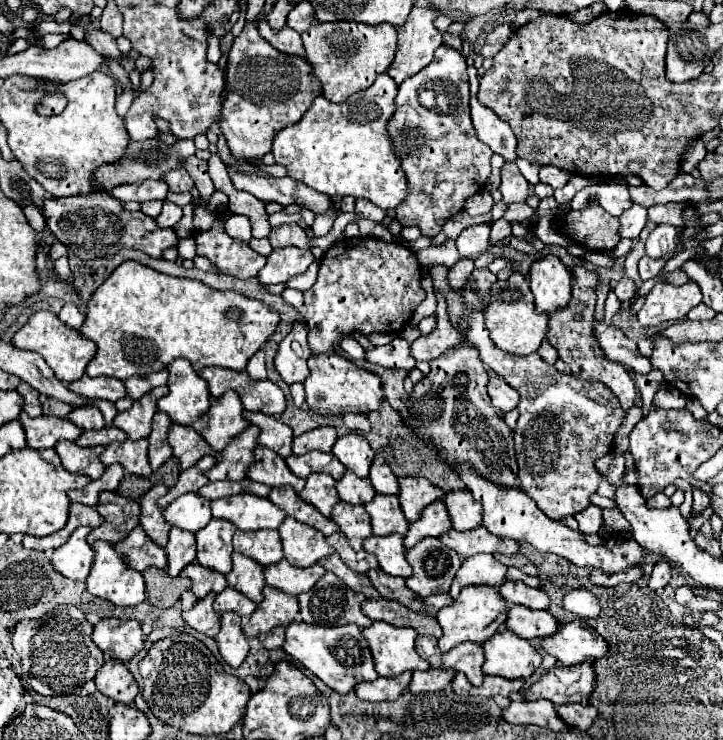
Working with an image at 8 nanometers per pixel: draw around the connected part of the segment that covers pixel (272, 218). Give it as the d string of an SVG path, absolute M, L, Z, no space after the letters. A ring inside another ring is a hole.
M283 212L271 214L269 215L268 221L271 227L279 227L283 224L296 223L298 226L300 226L305 231L307 230L307 228L309 228L304 222L299 212L295 214L286 214Z

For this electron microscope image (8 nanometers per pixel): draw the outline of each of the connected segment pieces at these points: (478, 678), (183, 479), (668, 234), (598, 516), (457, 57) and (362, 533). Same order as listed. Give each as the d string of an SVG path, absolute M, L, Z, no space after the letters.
M464 642L464 644L458 644L454 650L446 652L446 654L436 650L434 654L426 656L426 660L432 664L432 668L454 668L458 672L464 672L466 678L474 686L482 684L482 678L484 678L484 672L482 672L482 664L484 664L482 644Z
M204 456L202 460L198 460L198 462L196 462L194 466L190 466L188 470L182 470L178 484L172 486L172 488L168 490L168 494L160 498L158 504L160 504L162 508L166 508L166 506L168 506L172 500L176 500L178 496L182 496L182 494L186 494L186 492L198 492L204 484L208 484L208 478L206 478L204 472L210 470L214 464L216 464L216 458L214 458L214 456Z
M658 224L646 240L646 254L650 258L672 258L676 254L676 238L678 228Z
M590 506L582 512L578 512L576 520L578 520L578 528L584 534L598 534L602 530L602 508Z
M442 44L426 68L400 84L388 136L408 180L408 196L396 208L396 220L402 226L418 226L426 236L436 236L442 224L460 212L464 200L484 188L490 174L492 150L476 138L470 120L466 58L458 50Z
M338 502L332 510L332 520L340 526L342 534L348 538L348 542L354 550L362 550L364 540L372 536L370 518L368 518L364 506Z

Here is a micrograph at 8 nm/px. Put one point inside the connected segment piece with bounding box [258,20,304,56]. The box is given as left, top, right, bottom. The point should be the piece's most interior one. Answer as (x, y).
(288, 41)

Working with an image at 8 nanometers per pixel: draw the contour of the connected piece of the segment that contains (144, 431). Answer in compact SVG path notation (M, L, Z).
M160 386L160 388L154 388L150 390L146 396L134 400L132 408L126 410L126 412L120 412L116 418L114 418L114 426L122 428L130 440L140 440L140 438L146 438L152 430L152 416L156 414L156 402L158 398L166 396L168 394L168 388L166 386Z

